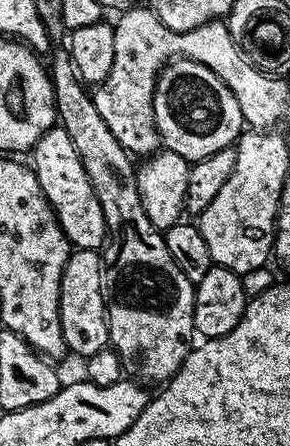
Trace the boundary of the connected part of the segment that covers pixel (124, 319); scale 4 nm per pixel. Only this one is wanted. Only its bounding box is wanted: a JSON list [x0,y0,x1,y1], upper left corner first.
[49,48,197,382]

